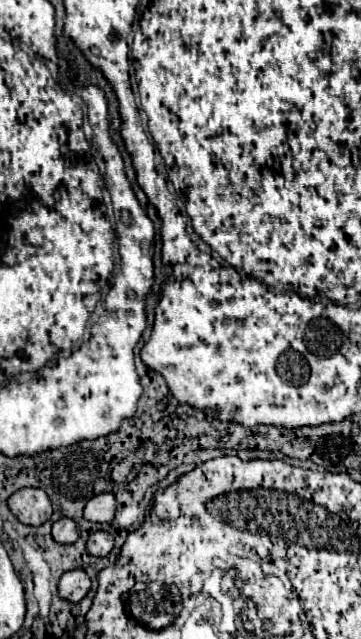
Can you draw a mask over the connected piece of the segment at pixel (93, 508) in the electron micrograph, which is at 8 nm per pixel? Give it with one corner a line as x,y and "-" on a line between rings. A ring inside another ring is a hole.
112,493
94,495
84,507
84,519
92,521
92,523
112,521
114,513
116,513
116,499

